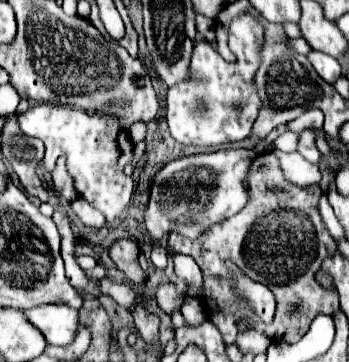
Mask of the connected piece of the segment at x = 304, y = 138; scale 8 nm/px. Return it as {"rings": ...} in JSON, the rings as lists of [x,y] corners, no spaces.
{"rings":[[[304,130],[304,132],[300,134],[296,152],[298,152],[300,156],[304,156],[308,162],[318,164],[318,162],[320,162],[320,152],[318,152],[318,148],[316,148],[316,144],[314,144],[314,136],[316,136],[314,130]]]}

